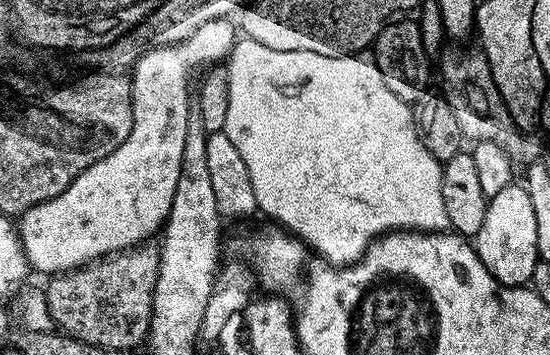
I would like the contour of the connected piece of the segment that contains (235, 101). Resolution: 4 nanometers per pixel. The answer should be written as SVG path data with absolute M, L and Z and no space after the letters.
M248 38L238 39L233 51L227 57L229 72L229 97L227 98L227 118L224 131L231 143L239 149L243 162L247 162L247 174L251 174L251 186L255 190L255 202L260 215L270 216L274 225L294 235L310 249L318 252L324 263L334 266L354 264L369 249L378 236L398 230L419 232L444 232L449 228L447 210L443 210L443 167L442 161L433 157L423 146L417 133L417 123L413 120L413 108L403 98L397 97L383 82L383 74L376 60L365 54L351 56L324 56L307 50L271 50L263 42Z

